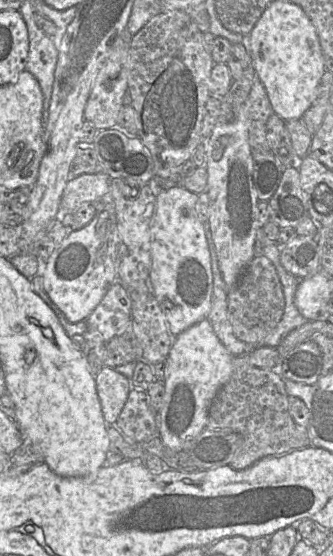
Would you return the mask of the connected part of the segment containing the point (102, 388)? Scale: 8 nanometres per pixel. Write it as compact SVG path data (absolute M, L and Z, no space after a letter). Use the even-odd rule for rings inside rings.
M104 366L96 375L96 390L102 413L108 424L116 422L130 389L130 380L112 367Z

